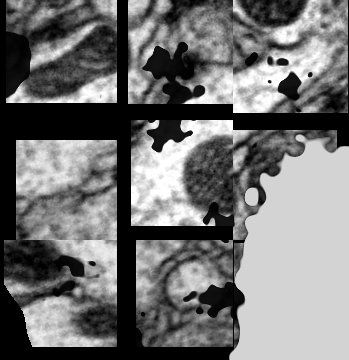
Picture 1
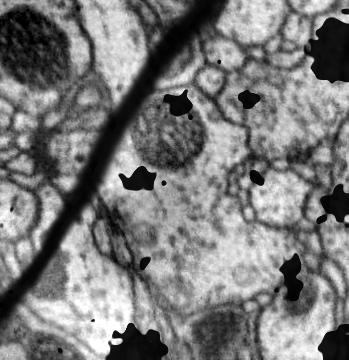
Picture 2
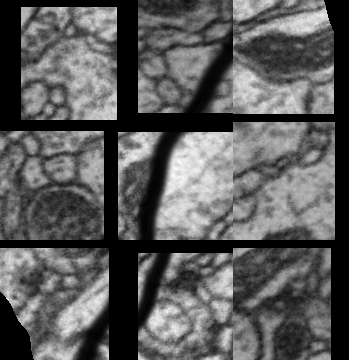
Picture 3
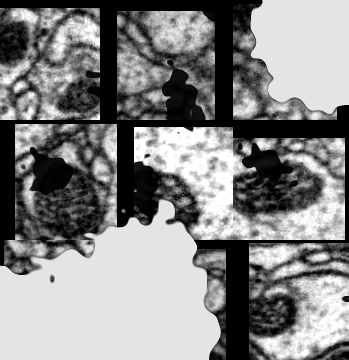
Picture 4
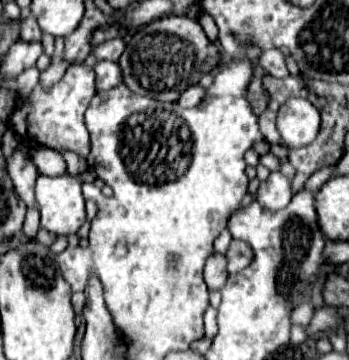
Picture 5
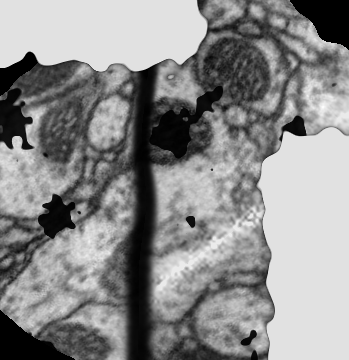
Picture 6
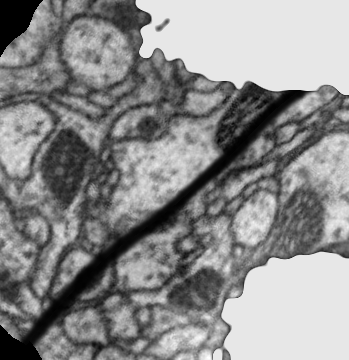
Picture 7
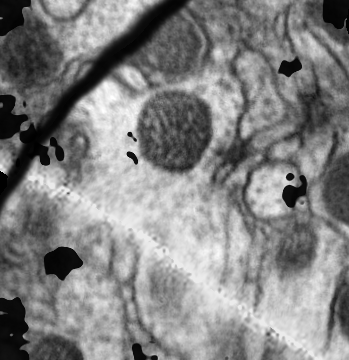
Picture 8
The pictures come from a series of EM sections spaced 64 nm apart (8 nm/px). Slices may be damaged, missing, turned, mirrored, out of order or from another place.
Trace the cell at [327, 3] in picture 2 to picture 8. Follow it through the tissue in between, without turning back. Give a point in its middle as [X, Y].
[295, 21]

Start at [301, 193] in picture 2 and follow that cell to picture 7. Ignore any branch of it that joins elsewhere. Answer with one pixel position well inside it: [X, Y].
[253, 222]

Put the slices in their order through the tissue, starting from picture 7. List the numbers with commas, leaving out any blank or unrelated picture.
7, 6, 4, 8, 5, 3, 1, 2

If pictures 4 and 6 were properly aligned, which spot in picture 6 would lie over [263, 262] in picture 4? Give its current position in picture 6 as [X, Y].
[102, 171]

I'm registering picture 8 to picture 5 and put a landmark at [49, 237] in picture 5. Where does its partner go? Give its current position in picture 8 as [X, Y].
[283, 224]

